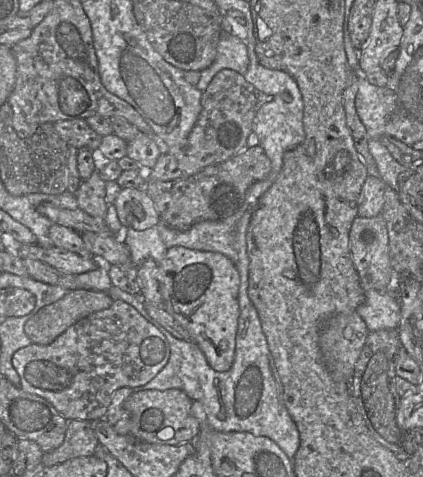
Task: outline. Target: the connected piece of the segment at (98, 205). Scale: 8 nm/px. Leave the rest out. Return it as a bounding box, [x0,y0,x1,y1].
[76,169,108,218]

